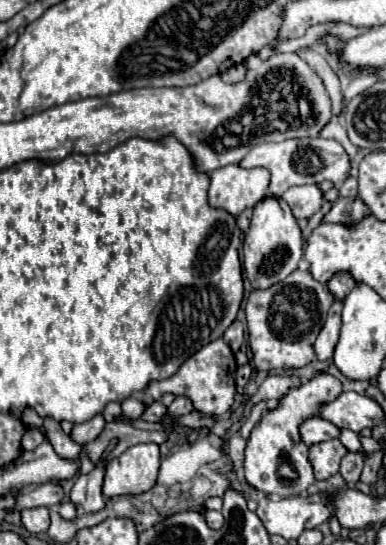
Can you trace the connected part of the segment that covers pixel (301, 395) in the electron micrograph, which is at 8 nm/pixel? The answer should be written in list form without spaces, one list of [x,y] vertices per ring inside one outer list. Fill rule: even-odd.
[[[321,373],[311,381],[303,383],[297,389],[291,389],[279,403],[277,409],[263,415],[261,423],[253,429],[247,447],[245,447],[245,479],[251,487],[277,497],[297,497],[305,493],[313,483],[313,469],[307,459],[307,445],[299,439],[299,423],[307,417],[319,413],[319,405],[325,401],[333,401],[341,395],[343,385],[337,377],[329,373]]]

